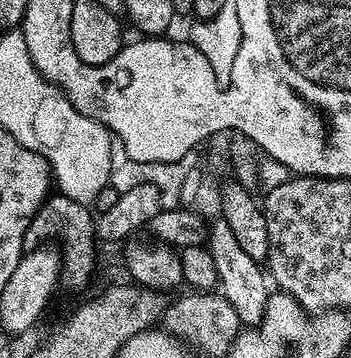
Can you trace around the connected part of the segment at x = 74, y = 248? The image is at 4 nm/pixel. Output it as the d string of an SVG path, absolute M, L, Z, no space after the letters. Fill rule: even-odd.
M62 195L48 196L43 206L35 212L29 227L25 231L23 240L24 250L30 251L48 243L55 242L61 246L61 285L67 289L83 289L91 281L91 276L95 273L95 245L97 246L97 221L92 210L86 205L77 203L73 199Z

